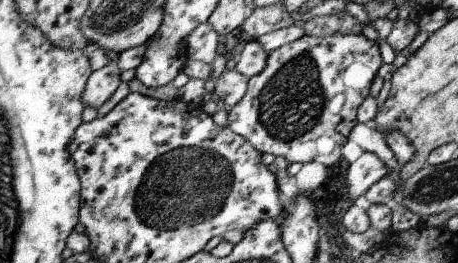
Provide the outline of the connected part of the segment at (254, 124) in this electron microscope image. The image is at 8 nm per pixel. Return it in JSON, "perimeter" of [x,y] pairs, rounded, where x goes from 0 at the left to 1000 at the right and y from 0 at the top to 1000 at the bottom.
{"perimeter":[[[788,122],[729,125],[701,141],[662,129],[583,202],[566,278],[539,300],[531,369],[502,407],[496,483],[535,525],[568,589],[583,578],[594,593],[616,593],[627,624],[690,612],[710,635],[725,631],[738,616],[742,563],[779,468],[775,441],[782,399],[806,365],[803,338],[832,243],[825,163],[801,148]]]}

